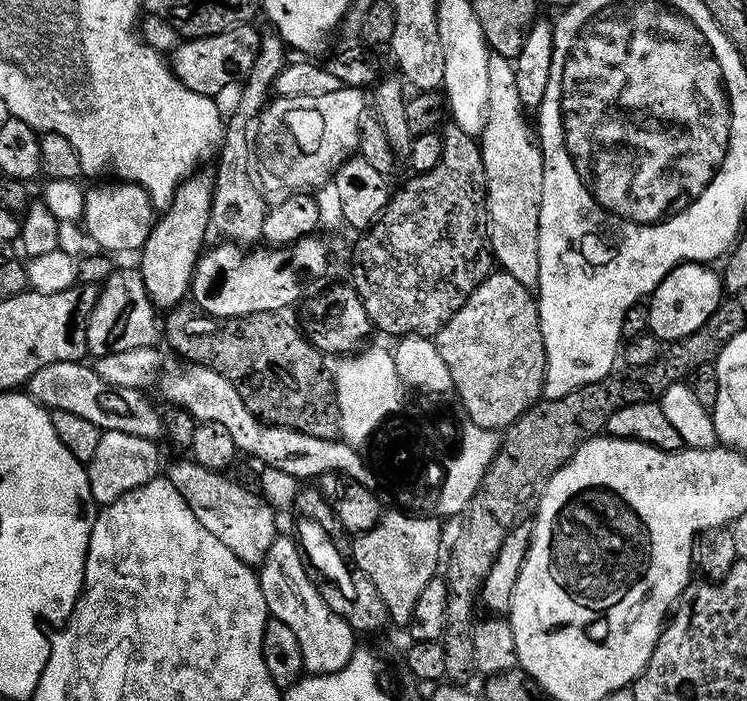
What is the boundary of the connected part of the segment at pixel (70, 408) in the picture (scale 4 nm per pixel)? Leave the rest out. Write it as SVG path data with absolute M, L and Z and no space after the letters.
M81 361L52 362L35 370L26 383L26 394L31 400L52 412L66 410L66 414L78 414L86 422L94 422L106 432L138 434L138 438L159 441L164 436L164 417L139 388L108 385L92 366Z

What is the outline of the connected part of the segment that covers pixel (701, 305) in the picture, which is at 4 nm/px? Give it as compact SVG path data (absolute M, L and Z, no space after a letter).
M693 262L690 264L679 264L658 282L658 286L652 291L648 305L648 332L656 336L662 342L681 340L718 310L721 300L725 299L724 281L721 273L716 272L715 267L709 266L704 262Z

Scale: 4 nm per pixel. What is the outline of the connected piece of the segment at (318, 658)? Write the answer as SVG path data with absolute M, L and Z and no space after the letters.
M277 535L263 564L259 565L258 575L271 619L286 622L286 626L290 626L290 630L294 630L294 635L298 637L305 673L314 676L330 674L350 662L352 653L358 648L357 633L342 618L338 618L338 614L334 614L330 606L326 606L314 582L310 582L308 572L304 569L300 545L291 535Z

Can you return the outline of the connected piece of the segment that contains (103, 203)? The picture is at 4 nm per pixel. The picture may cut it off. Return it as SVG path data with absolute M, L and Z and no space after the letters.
M108 182L112 184L100 184L97 188L88 188L84 193L84 215L82 217L82 227L88 234L88 239L93 245L97 244L97 249L108 254L116 252L132 252L143 248L149 230L154 223L154 209L152 200L146 194L146 190L137 184L127 182Z

